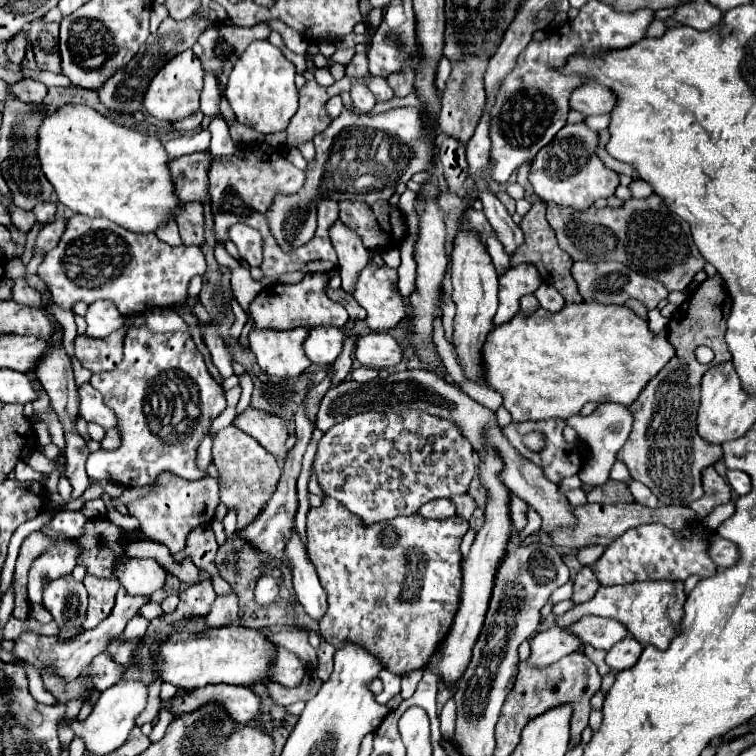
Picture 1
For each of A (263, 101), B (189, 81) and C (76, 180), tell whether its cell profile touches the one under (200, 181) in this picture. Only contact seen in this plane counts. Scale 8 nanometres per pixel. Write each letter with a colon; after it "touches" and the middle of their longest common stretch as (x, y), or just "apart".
A: apart
B: apart
C: touches (172, 181)

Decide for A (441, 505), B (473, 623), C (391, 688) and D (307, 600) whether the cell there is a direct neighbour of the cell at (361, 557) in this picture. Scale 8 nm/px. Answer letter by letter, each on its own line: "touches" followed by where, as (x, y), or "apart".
A: touches (434, 519)
B: touches (459, 601)
C: touches (392, 671)
D: touches (319, 579)

